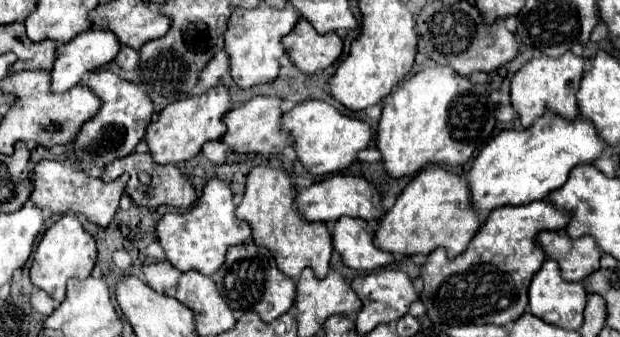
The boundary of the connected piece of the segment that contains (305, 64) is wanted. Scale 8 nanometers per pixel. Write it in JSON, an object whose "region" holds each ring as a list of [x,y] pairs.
{"region":[[[301,18],[281,42],[287,48],[291,62],[305,74],[329,68],[343,52],[343,40],[335,32],[317,34],[305,18]]]}

